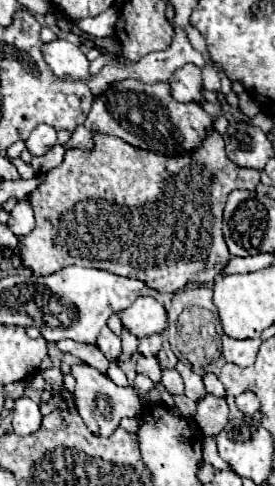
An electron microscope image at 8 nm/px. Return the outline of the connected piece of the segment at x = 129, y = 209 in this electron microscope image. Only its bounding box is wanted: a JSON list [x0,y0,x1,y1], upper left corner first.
[19,129,259,293]

